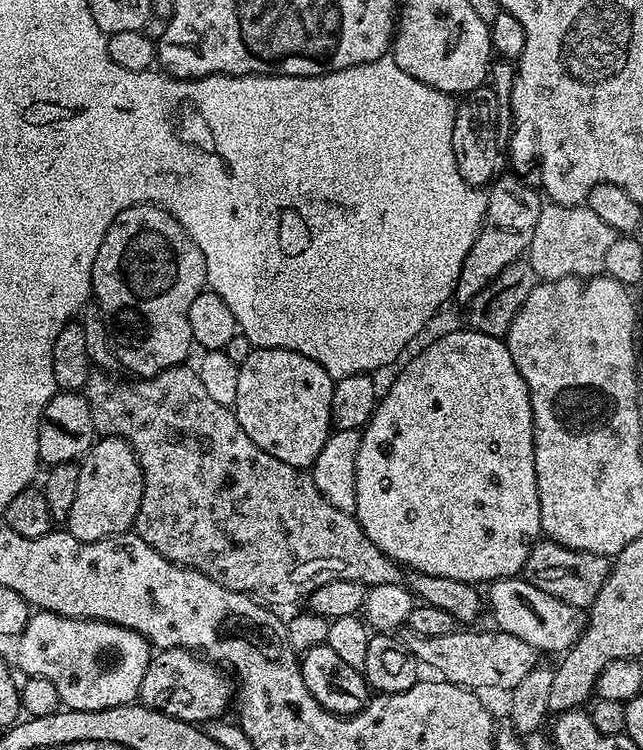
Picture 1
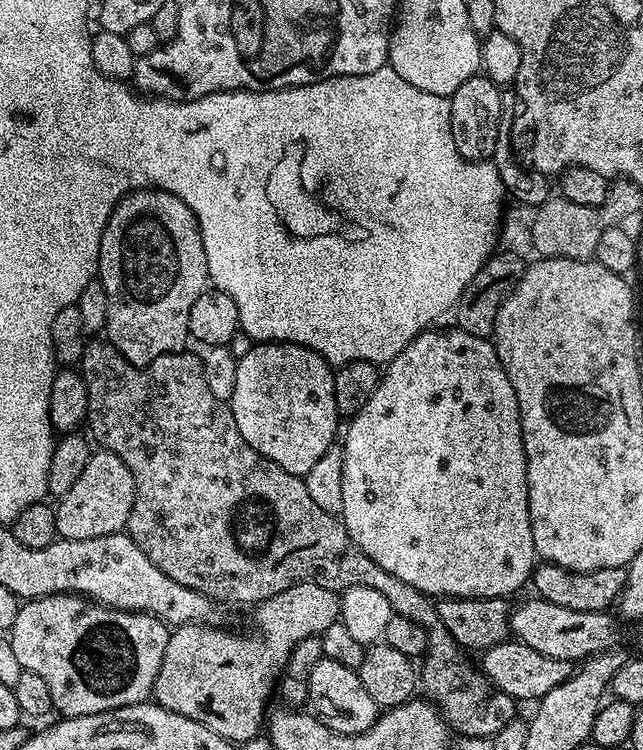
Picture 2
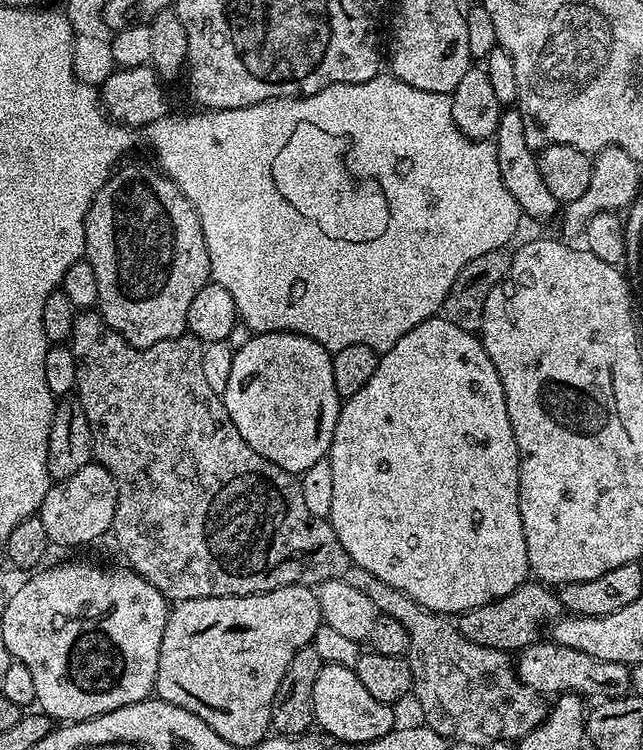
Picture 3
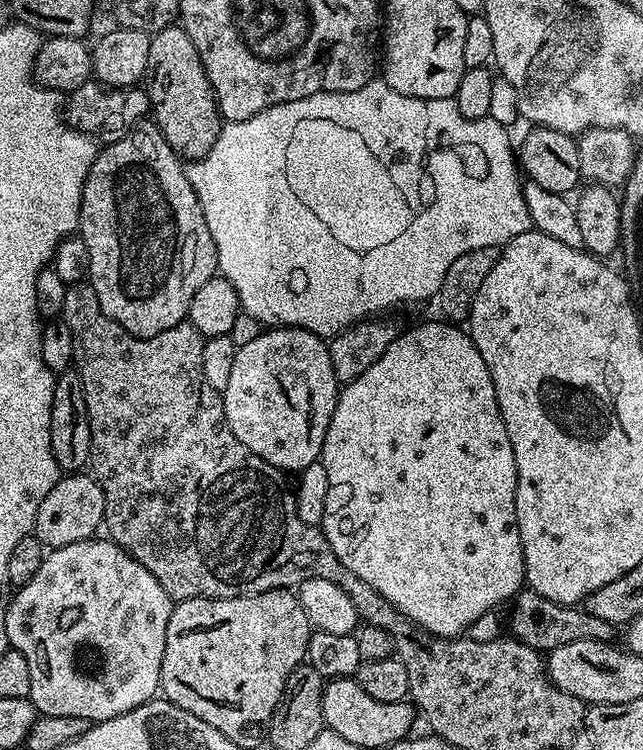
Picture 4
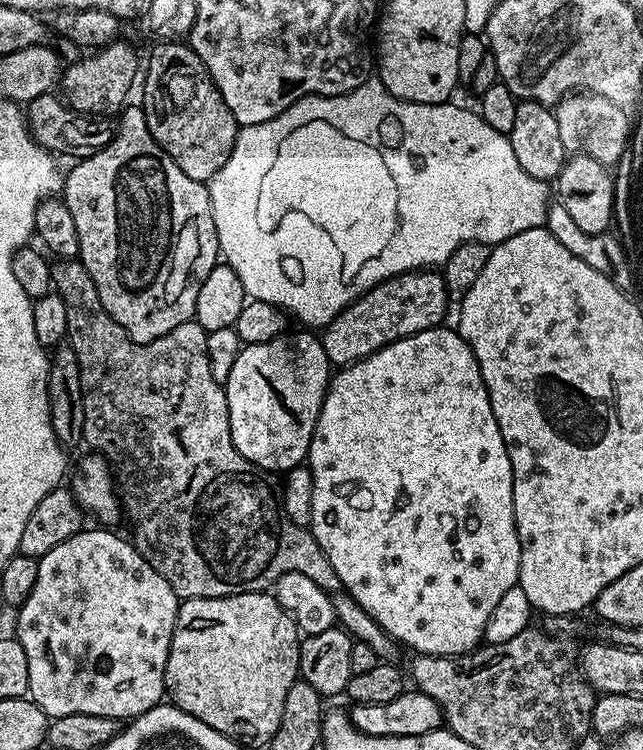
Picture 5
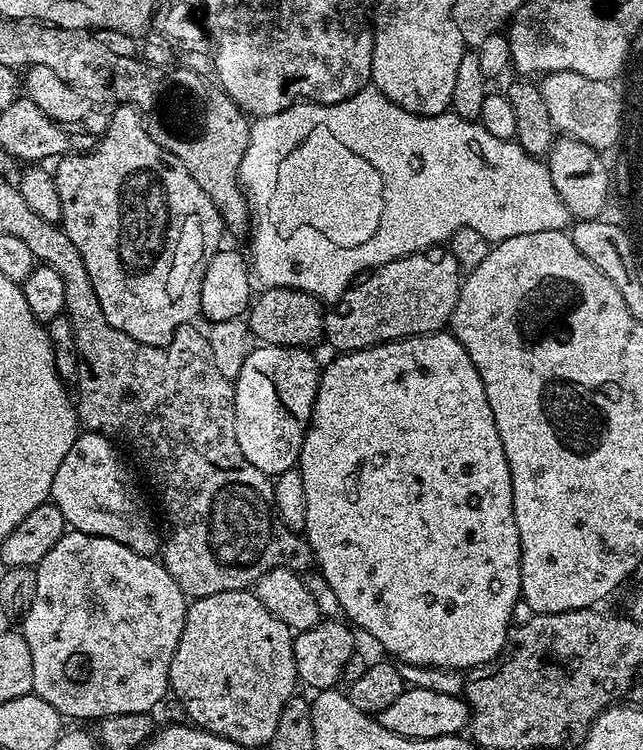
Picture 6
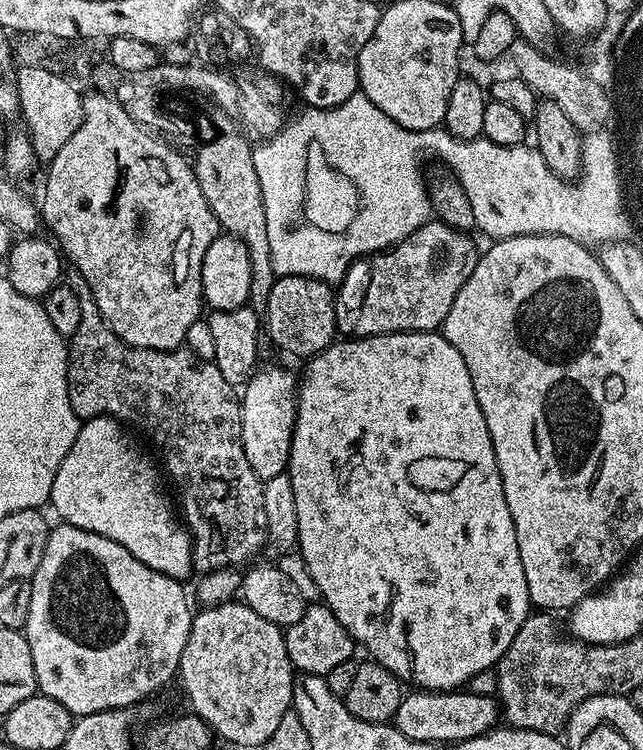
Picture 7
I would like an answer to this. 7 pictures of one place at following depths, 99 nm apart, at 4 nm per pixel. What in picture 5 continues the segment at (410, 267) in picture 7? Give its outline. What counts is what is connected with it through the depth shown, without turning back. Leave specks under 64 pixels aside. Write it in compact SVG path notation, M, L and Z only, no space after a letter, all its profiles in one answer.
M439 271L407 272L401 276L382 281L378 286L370 289L366 295L360 296L354 303L348 305L346 310L342 310L323 329L322 339L329 365L347 366L382 350L390 342L398 342L410 334L418 334L422 330L430 330L443 325L445 323L444 311L447 310L448 303L450 303L448 288Z

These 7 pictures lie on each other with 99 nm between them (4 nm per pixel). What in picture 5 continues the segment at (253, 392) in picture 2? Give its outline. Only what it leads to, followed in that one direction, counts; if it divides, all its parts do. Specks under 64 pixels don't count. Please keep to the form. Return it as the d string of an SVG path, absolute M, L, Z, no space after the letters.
M289 331L270 342L243 345L230 370L230 378L223 384L230 414L230 438L234 438L234 446L238 446L242 458L257 464L268 474L287 474L291 468L299 468L307 461L318 414L328 393L330 365L323 339L311 331L300 331L304 332Z

